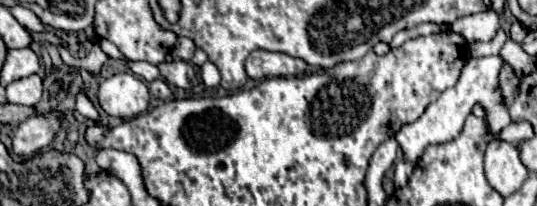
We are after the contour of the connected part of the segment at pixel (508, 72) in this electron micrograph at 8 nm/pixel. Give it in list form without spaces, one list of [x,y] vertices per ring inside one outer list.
[[[504,63],[502,71],[500,71],[500,91],[502,91],[502,103],[506,109],[510,109],[516,89],[518,89],[518,77],[516,77],[514,69],[508,63]]]

